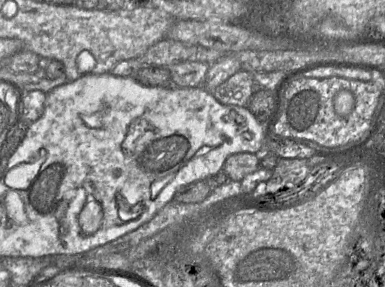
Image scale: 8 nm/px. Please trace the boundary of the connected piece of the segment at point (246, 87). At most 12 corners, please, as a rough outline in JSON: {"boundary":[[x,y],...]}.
{"boundary":[[240,70],[211,93],[223,105],[247,106],[253,74]]}

